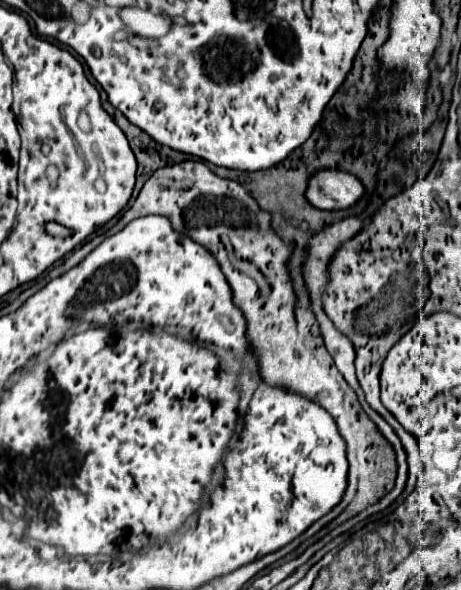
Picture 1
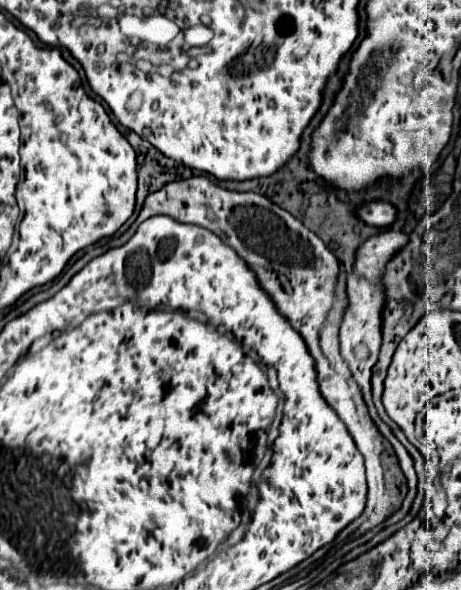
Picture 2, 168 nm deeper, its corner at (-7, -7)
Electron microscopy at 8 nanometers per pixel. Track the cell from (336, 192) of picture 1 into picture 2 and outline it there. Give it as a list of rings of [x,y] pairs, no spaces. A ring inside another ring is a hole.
[[[369,202],[359,208],[359,216],[363,222],[379,228],[387,228],[397,222],[397,210],[389,202]]]

